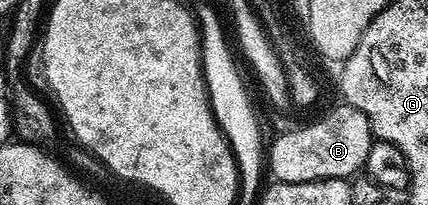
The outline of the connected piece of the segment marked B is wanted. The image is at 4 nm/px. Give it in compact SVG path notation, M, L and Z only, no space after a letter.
M340 104L341 127L331 127L331 131L317 131L315 141L287 141L281 143L272 140L269 145L269 169L272 178L285 183L305 183L334 177L354 178L367 164L369 147L373 143L373 134L369 119L360 109Z

